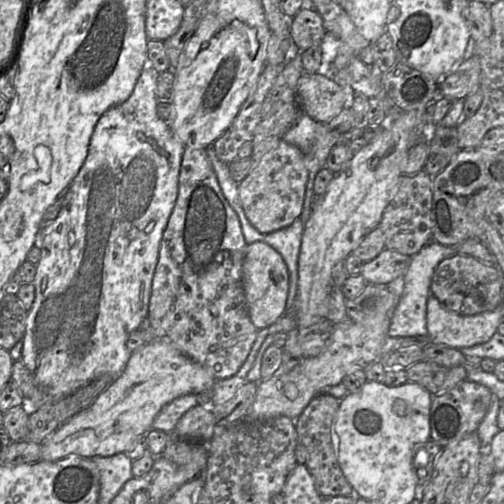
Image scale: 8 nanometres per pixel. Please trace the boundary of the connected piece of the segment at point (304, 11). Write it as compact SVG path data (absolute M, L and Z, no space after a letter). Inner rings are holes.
M301 8L290 25L293 43L300 51L320 45L326 35L324 21L313 8Z

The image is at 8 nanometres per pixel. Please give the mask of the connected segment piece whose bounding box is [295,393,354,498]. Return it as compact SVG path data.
M320 393L295 420L299 442L307 450L305 465L314 478L317 491L323 498L354 494L337 460L338 438L334 434L334 423L339 405L340 400L337 398L328 393Z

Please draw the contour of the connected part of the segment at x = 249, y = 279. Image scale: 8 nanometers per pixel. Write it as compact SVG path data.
M261 241L247 245L242 268L242 285L250 319L258 330L274 324L284 315L289 272L283 257L273 247Z

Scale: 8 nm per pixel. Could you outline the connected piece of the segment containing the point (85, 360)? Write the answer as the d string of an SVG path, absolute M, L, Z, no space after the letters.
M146 62L131 96L122 104L106 111L99 118L90 139L87 157L78 174L63 193L59 214L43 231L41 258L36 265L36 275L33 281L35 299L28 311L21 359L33 374L36 384L52 399L60 400L71 395L103 375L119 376L131 356L131 352L126 346L129 334L139 329L144 320L148 320L149 301L159 259L160 241L178 197L179 173L185 148L169 124L157 114L156 83L158 75L151 64Z

